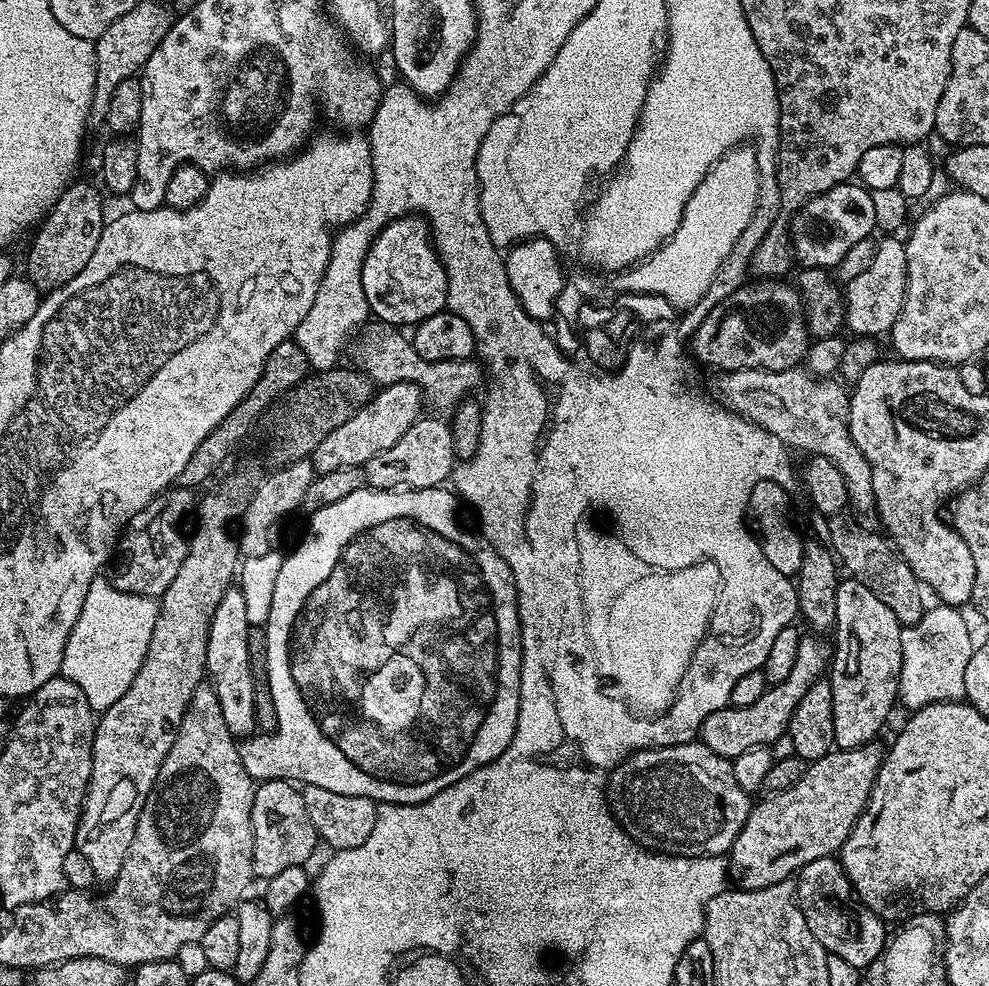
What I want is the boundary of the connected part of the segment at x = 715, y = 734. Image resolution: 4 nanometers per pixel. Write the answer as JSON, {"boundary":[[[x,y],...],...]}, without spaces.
{"boundary":[[[808,634],[801,639],[798,646],[798,658],[794,658],[794,667],[790,669],[790,674],[782,678],[782,682],[771,685],[758,698],[758,702],[753,702],[750,706],[741,708],[727,707],[722,710],[714,710],[706,722],[702,722],[698,736],[699,739],[709,748],[714,750],[714,754],[734,758],[750,746],[772,746],[776,740],[785,735],[788,730],[788,723],[794,714],[798,702],[802,702],[806,690],[814,686],[814,682],[825,675],[830,664],[830,644],[816,634]]]}

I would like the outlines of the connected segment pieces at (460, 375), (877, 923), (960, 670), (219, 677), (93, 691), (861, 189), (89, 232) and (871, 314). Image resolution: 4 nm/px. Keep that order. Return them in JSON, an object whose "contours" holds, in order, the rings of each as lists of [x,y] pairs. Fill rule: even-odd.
{"contours":[[[[372,322],[359,329],[355,337],[357,340],[354,364],[372,381],[373,385],[383,386],[398,382],[416,384],[427,403],[429,400],[434,407],[448,410],[469,394],[475,393],[474,390],[480,383],[481,385],[485,383],[486,372],[479,359],[427,360],[418,354],[418,350],[414,350],[411,339],[400,332],[403,331],[399,327],[383,322]]],[[[835,855],[814,858],[814,862],[806,862],[795,877],[796,897],[802,910],[802,918],[806,918],[806,926],[810,926],[810,934],[822,942],[829,956],[842,958],[842,962],[850,962],[850,966],[861,970],[869,968],[882,954],[884,945],[889,939],[885,921],[863,906],[858,906],[857,897],[850,878],[844,873],[844,866]]],[[[935,606],[929,607],[916,625],[901,627],[900,637],[902,638],[902,670],[900,671],[900,694],[898,697],[901,705],[905,704],[908,710],[924,708],[928,704],[937,704],[943,700],[965,699],[964,695],[964,662],[966,651],[964,644],[972,640],[968,633],[968,624],[959,607],[956,606]]],[[[231,586],[226,594],[222,594],[222,602],[218,602],[210,622],[206,642],[206,676],[222,706],[222,718],[226,718],[226,726],[237,738],[253,735],[257,731],[254,678],[248,649],[249,627],[244,589]]],[[[97,574],[94,582],[90,582],[90,590],[86,590],[86,602],[82,602],[82,612],[78,614],[78,622],[74,622],[74,630],[70,630],[70,638],[66,642],[66,650],[62,654],[60,676],[74,682],[82,694],[86,694],[86,702],[90,702],[92,711],[102,714],[134,682],[138,670],[142,670],[142,662],[150,646],[150,634],[154,634],[154,622],[158,622],[160,605],[151,596],[126,594],[118,590],[103,575]]],[[[845,182],[836,184],[830,190],[810,198],[791,217],[790,231],[792,233],[792,251],[797,261],[801,260],[804,268],[835,269],[835,264],[844,260],[844,255],[851,248],[856,248],[876,228],[875,204],[871,191],[860,182]]],[[[79,180],[69,184],[53,202],[52,207],[39,221],[40,229],[28,248],[26,275],[33,286],[44,294],[61,288],[66,282],[70,282],[70,278],[80,273],[86,262],[94,258],[94,250],[98,250],[98,238],[102,238],[106,215],[104,216],[104,204],[100,201],[101,189]]],[[[888,234],[883,237],[884,241],[876,248],[872,261],[849,282],[848,288],[842,292],[842,307],[844,309],[844,324],[857,337],[880,338],[880,335],[891,333],[894,322],[904,305],[906,294],[906,282],[908,281],[908,263],[906,262],[906,250],[904,240],[895,235]]]]}

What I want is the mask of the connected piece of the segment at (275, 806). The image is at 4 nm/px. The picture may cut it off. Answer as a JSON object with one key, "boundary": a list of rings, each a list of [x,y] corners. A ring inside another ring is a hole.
{"boundary":[[[268,778],[265,784],[256,784],[254,806],[252,807],[252,833],[254,850],[252,851],[252,875],[267,882],[281,870],[290,870],[290,866],[307,865],[312,851],[318,845],[314,822],[306,814],[304,793],[291,780]]]}

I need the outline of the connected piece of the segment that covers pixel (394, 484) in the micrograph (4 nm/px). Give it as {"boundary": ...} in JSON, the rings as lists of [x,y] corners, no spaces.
{"boundary":[[[428,414],[420,419],[394,442],[382,454],[374,454],[366,465],[366,480],[373,488],[387,488],[389,490],[407,490],[410,488],[438,488],[451,477],[453,468],[458,463],[451,437],[449,421],[435,420]]]}

